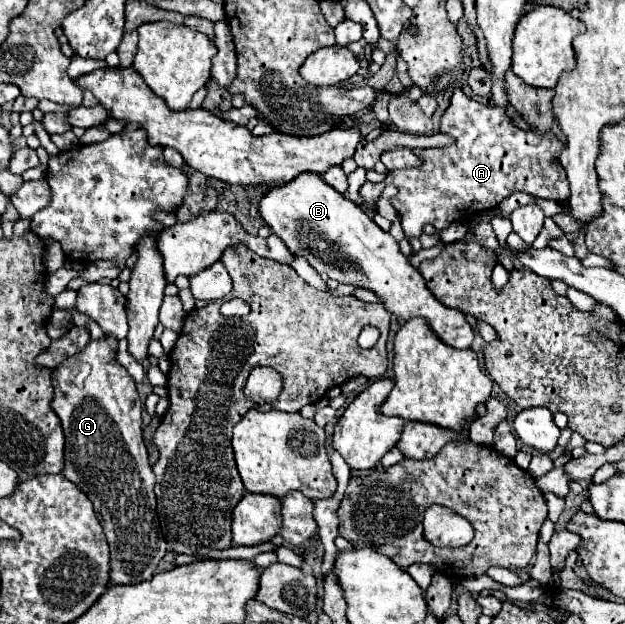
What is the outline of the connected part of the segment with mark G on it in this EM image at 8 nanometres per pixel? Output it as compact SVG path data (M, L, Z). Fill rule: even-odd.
M105 335L103 339L91 339L85 351L71 355L53 369L53 401L51 409L57 413L65 433L65 467L63 475L75 483L91 501L101 519L101 527L111 551L109 585L133 585L147 581L155 575L159 561L167 551L167 543L161 535L155 511L155 475L147 461L147 449L141 435L141 401L135 389L133 377L117 361L117 339Z

